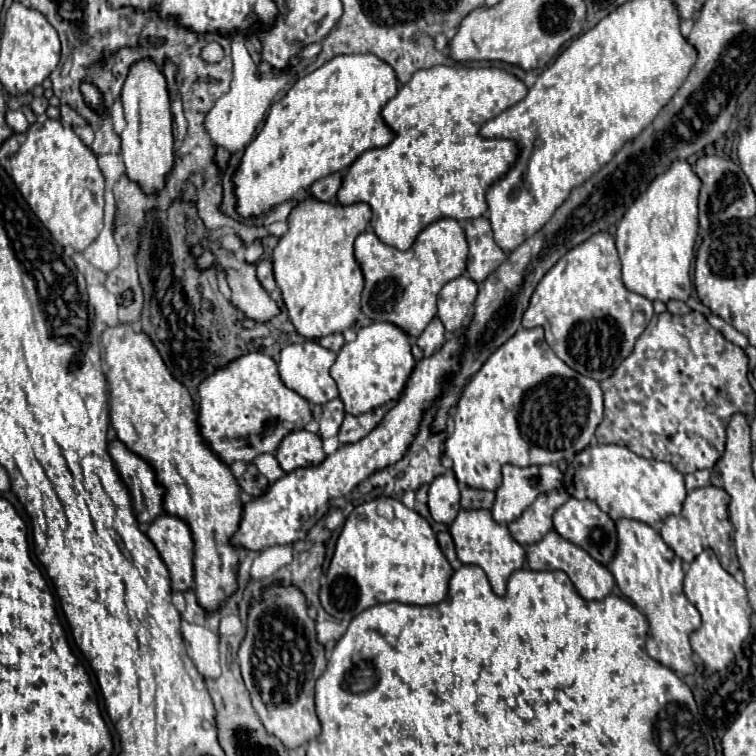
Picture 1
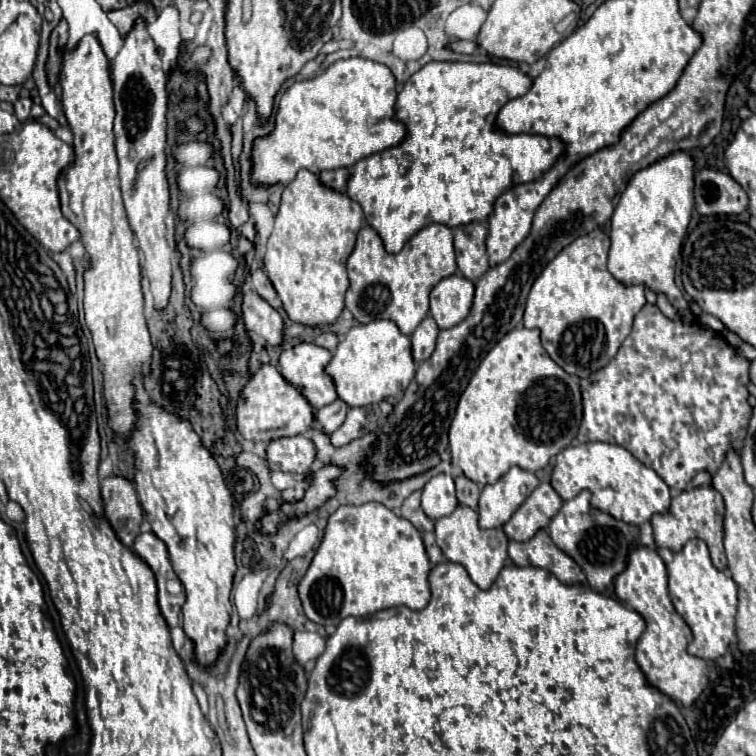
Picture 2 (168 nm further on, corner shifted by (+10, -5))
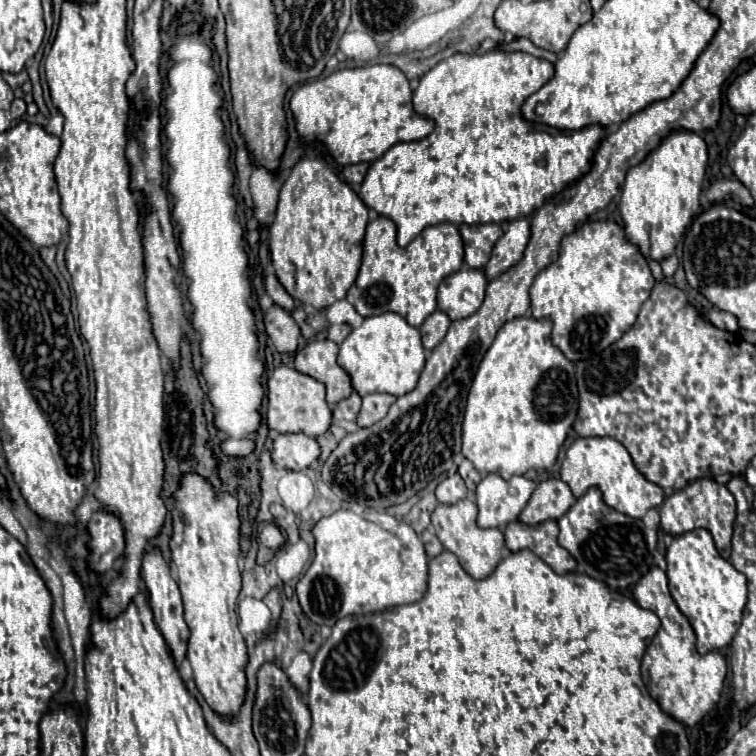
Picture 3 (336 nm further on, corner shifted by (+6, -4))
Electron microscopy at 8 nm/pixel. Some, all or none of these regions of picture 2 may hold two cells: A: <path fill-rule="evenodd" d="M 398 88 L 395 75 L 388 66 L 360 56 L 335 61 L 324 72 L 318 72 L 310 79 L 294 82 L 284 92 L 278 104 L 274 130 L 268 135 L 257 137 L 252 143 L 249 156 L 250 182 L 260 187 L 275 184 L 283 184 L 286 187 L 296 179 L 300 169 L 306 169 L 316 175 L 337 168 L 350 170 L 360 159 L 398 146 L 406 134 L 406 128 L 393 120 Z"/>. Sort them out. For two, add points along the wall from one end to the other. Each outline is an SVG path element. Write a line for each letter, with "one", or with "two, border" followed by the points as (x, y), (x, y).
A: one

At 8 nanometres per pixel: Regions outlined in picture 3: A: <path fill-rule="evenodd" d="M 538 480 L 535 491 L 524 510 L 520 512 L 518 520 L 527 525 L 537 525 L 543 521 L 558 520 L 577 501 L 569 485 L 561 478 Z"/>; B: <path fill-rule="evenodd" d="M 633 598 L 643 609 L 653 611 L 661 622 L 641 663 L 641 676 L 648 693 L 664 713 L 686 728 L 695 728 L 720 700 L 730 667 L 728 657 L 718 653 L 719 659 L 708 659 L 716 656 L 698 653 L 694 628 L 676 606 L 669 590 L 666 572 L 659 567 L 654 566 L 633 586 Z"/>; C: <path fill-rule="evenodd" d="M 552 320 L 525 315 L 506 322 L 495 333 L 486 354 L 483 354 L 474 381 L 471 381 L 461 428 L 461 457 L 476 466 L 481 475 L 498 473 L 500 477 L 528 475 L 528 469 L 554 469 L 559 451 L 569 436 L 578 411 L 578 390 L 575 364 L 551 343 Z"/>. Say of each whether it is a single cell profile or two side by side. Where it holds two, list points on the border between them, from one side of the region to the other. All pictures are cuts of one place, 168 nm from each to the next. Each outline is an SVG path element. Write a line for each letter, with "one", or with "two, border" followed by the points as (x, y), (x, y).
A: one
B: one
C: one

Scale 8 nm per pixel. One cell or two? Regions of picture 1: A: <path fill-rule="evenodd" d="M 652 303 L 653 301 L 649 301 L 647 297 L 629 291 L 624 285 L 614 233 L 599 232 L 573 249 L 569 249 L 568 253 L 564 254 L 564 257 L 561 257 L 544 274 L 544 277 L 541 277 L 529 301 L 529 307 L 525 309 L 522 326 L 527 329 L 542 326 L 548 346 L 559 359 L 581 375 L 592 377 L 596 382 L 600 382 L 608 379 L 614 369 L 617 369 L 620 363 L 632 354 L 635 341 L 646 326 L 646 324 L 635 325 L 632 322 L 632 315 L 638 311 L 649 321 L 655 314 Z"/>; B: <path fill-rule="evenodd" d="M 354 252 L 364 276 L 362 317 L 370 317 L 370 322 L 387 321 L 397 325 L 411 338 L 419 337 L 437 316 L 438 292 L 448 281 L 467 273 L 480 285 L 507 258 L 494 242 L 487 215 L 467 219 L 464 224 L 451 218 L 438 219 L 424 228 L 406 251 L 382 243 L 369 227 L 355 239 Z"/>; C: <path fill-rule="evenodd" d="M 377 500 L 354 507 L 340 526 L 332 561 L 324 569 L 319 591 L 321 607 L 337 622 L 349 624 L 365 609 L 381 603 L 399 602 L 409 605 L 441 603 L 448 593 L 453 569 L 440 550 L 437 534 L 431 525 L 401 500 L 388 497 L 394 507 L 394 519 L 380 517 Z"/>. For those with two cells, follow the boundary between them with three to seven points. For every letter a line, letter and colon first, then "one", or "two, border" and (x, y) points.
A: one
B: two, border (463, 224), (462, 228), (468, 248), (466, 272)
C: one

